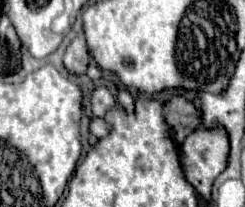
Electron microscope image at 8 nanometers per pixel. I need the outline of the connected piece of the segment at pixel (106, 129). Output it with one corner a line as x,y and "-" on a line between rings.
92,119
90,121
90,131
92,135
96,135
98,139
104,139
110,133
110,125
104,119

